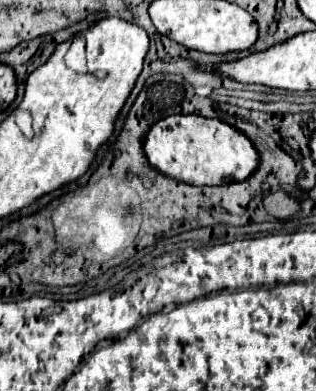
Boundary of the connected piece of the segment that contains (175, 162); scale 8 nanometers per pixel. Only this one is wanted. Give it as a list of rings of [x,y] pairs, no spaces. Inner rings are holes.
[[[171,115],[161,119],[143,141],[149,163],[163,175],[189,185],[227,185],[245,181],[259,167],[259,151],[251,139],[229,123],[201,115]]]

